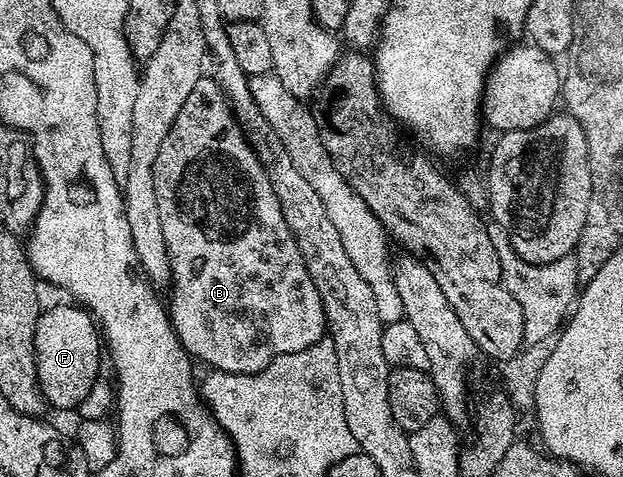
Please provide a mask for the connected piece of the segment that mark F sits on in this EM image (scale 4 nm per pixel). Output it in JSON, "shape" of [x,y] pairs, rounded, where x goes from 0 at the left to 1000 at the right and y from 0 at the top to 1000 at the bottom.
{"shape":[[[127,639],[83,642],[69,652],[58,681],[55,721],[58,723],[58,795],[64,799],[64,818],[71,826],[72,845],[79,853],[91,851],[96,860],[120,862],[138,839],[138,822],[152,805],[161,776],[161,742],[164,751],[164,700],[149,665]]]}

